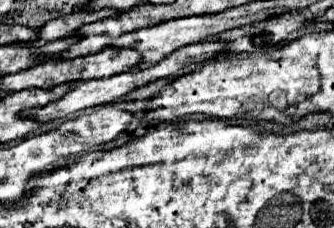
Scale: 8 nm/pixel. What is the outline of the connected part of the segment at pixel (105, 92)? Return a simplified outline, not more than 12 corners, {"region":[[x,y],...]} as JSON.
{"region":[[133,72],[81,82],[59,102],[25,110],[41,122],[109,104],[137,88]]}

